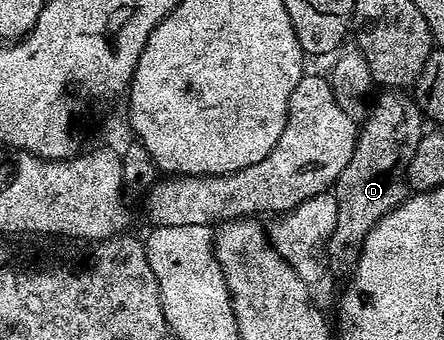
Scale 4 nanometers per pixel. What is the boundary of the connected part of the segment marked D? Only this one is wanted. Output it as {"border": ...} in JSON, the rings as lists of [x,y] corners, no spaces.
{"border":[[[384,89],[379,93],[381,95],[375,96],[374,102],[359,128],[354,145],[354,157],[350,157],[346,169],[342,169],[342,173],[336,178],[334,184],[338,221],[326,244],[326,259],[328,255],[329,261],[332,262],[333,273],[344,275],[343,277],[351,276],[352,272],[356,270],[356,262],[360,256],[364,238],[370,233],[370,229],[374,229],[374,225],[379,219],[386,217],[386,213],[399,207],[408,198],[410,188],[405,175],[410,165],[410,157],[414,157],[414,149],[418,149],[418,141],[422,141],[422,137],[426,134],[426,120],[421,115],[415,98],[411,94],[400,89]]]}

